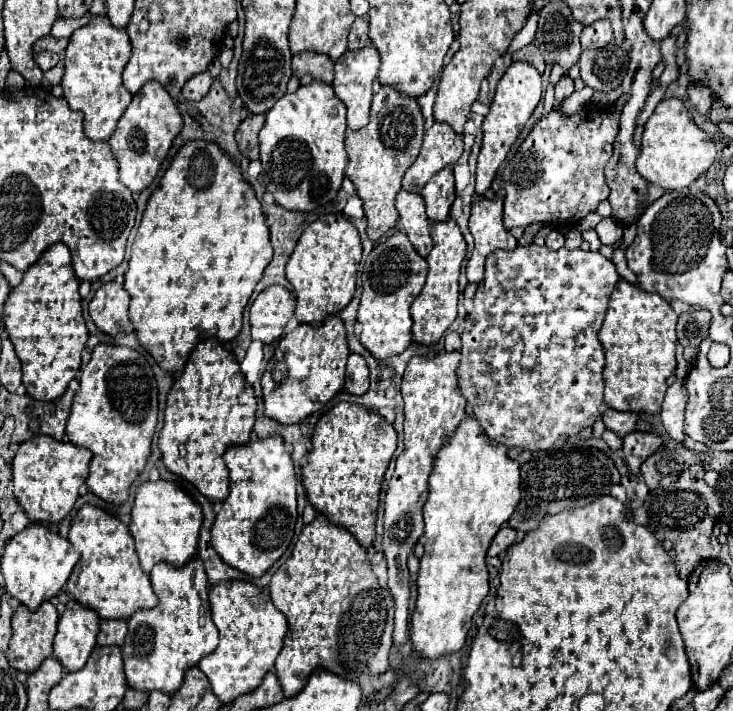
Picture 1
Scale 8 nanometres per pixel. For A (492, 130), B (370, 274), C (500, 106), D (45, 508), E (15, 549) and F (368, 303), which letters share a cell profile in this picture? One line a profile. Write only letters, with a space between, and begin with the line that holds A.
A C
B F
D
E

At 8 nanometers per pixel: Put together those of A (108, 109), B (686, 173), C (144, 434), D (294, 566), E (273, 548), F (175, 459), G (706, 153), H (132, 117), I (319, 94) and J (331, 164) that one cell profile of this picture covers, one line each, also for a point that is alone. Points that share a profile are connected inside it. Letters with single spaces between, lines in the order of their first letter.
A
B G
C
D
E
F
H
I J

